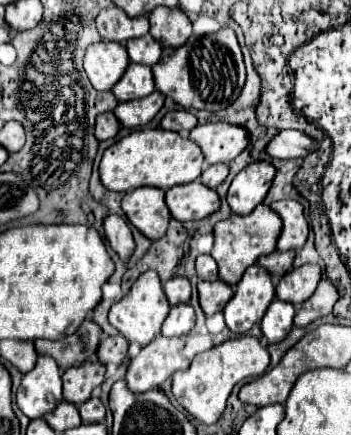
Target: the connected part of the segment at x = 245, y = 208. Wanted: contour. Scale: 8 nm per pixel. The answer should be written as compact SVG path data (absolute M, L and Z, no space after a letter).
M257 161L245 167L231 181L227 201L235 215L249 215L259 203L263 203L271 181L275 177L275 167L271 161Z

